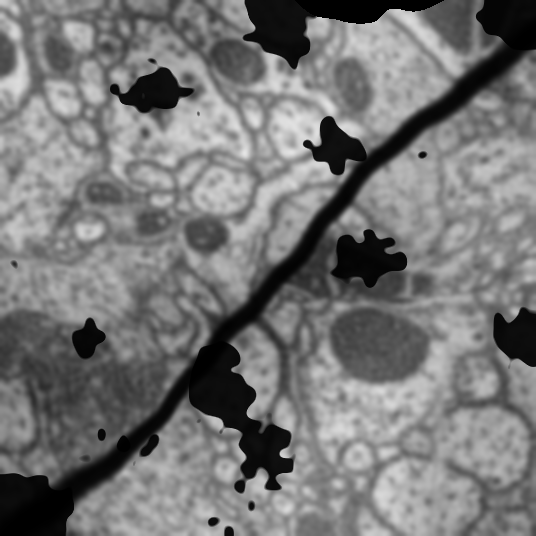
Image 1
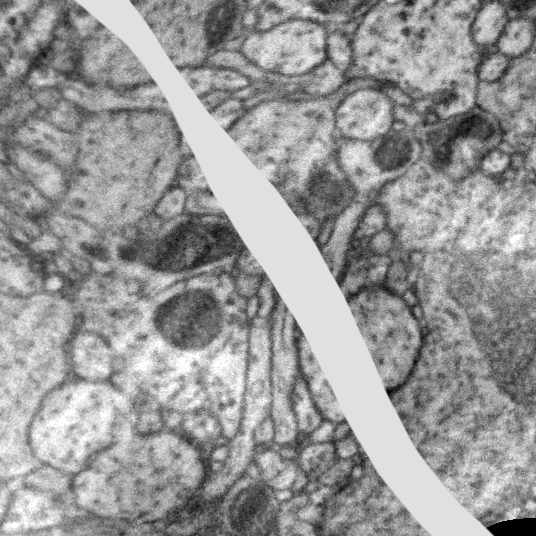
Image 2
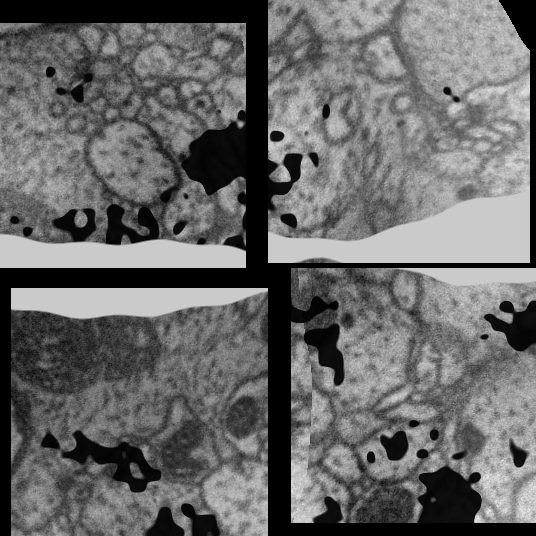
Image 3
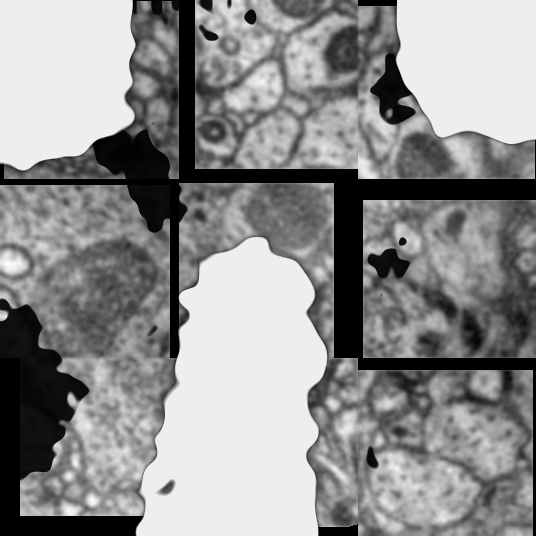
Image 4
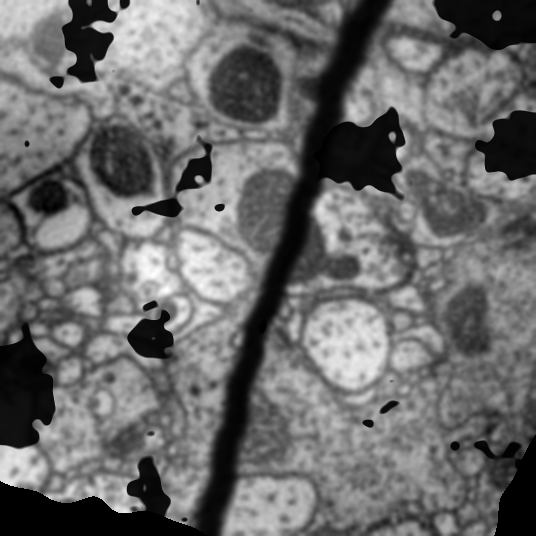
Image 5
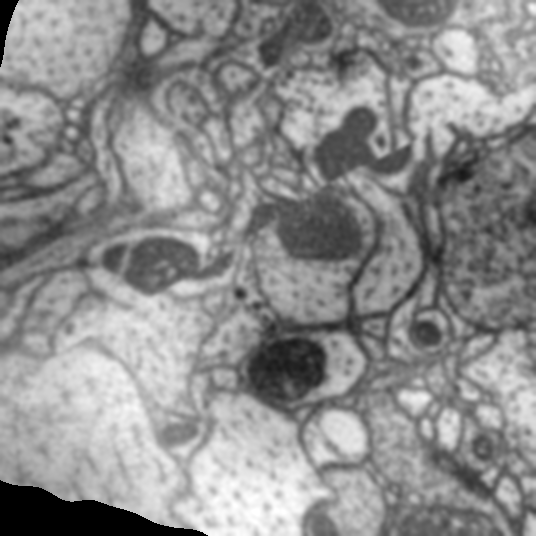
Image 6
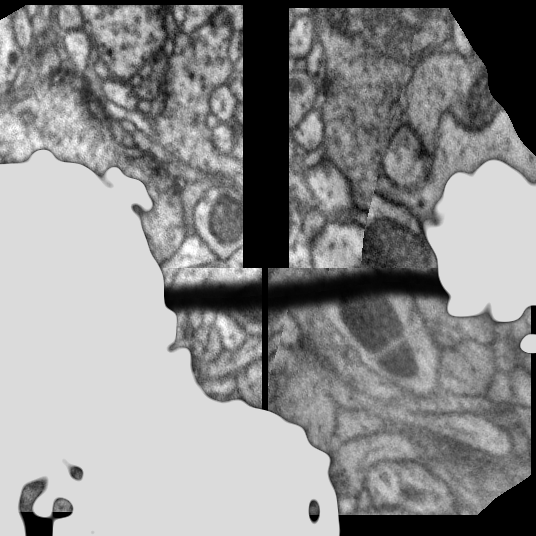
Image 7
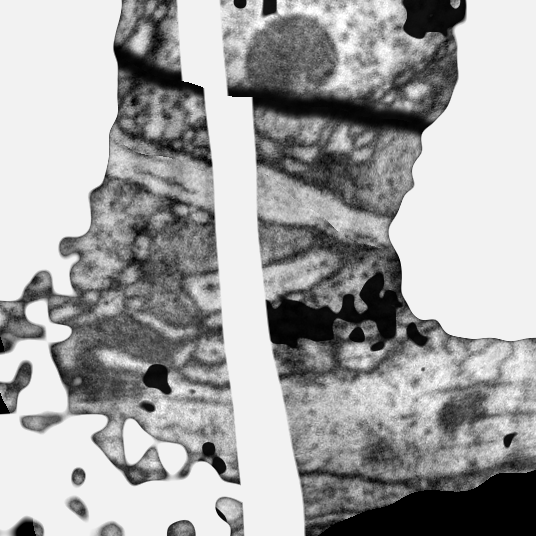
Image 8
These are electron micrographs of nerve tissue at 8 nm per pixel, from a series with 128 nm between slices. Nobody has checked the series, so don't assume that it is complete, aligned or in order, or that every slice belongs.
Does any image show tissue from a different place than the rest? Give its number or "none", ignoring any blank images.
8

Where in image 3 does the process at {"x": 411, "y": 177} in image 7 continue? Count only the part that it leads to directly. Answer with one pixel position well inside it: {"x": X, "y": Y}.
{"x": 383, "y": 516}

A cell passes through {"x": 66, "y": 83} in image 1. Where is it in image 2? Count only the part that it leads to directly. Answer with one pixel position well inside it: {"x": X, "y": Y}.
{"x": 516, "y": 38}

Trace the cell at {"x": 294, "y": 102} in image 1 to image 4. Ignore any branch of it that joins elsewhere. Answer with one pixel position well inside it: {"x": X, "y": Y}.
{"x": 335, "y": 51}

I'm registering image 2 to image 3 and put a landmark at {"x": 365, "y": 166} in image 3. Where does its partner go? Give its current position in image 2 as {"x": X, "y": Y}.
{"x": 148, "y": 297}

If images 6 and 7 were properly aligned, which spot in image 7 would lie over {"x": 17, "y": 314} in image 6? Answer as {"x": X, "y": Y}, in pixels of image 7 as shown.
{"x": 512, "y": 380}

